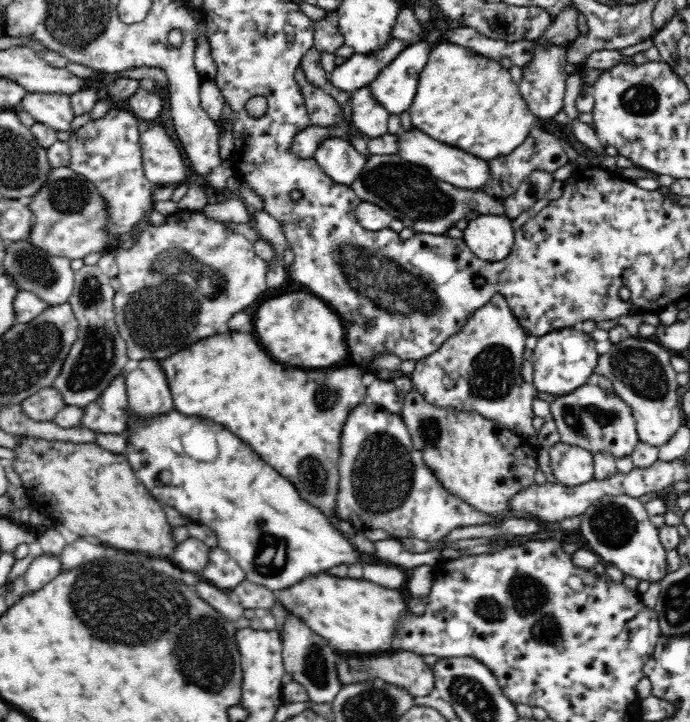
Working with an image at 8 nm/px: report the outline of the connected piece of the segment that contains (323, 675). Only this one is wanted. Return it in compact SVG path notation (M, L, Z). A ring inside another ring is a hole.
M287 612L287 618L284 632L279 633L282 639L282 665L285 667L285 673L293 677L293 682L298 682L306 688L310 701L333 702L343 686L338 679L338 669L336 669L341 653L332 648L326 639L316 636L304 621L298 620L292 613Z

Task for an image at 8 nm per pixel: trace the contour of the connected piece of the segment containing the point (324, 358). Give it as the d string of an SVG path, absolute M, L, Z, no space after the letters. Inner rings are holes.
M304 292L284 294L258 306L254 314L254 332L258 342L276 362L306 368L326 368L340 364L348 356L346 334L340 318L322 300Z

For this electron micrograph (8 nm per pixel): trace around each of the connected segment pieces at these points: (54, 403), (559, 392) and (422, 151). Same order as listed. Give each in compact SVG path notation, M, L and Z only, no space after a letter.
M52 386L40 389L21 402L26 416L36 422L52 422L66 405L62 393Z
M561 328L554 332L548 332L545 336L538 338L533 349L533 385L540 392L548 392L554 398L574 392L576 388L584 385L588 376L594 372L597 365L598 351L596 341L583 332L581 328Z
M412 126L410 130L398 135L397 155L412 164L421 165L422 168L429 170L432 176L444 180L457 188L481 191L489 181L491 172L486 160L482 160L468 152L462 152L458 148L452 148L448 144L442 144L438 140L432 140L430 136L426 138L424 132Z

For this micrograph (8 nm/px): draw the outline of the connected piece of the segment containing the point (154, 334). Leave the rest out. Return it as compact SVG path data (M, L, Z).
M177 210L160 226L148 224L146 233L128 249L113 248L119 272L120 289L115 291L114 323L126 341L128 358L132 360L164 359L196 340L228 332L226 322L240 310L254 304L268 290L266 272L269 263L254 251L254 245L244 235L234 232L226 223L214 220L201 211Z

